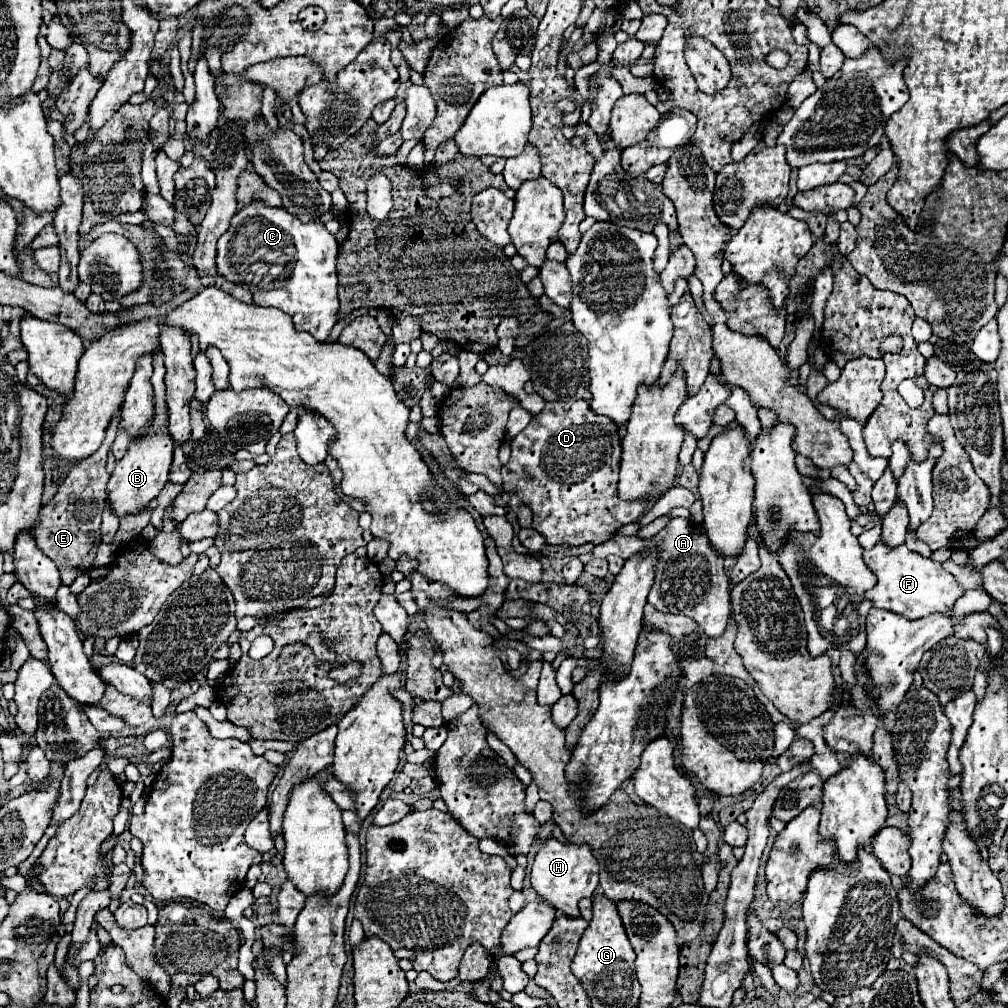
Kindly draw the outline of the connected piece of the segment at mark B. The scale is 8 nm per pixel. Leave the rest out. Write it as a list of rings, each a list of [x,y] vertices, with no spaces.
[[[152,426],[148,428],[148,434],[144,434],[144,438],[134,438],[130,442],[126,456],[116,464],[108,480],[108,502],[118,518],[142,512],[160,494],[160,490],[168,482],[172,452],[174,452],[174,442],[172,438],[168,438],[168,432],[154,434]]]

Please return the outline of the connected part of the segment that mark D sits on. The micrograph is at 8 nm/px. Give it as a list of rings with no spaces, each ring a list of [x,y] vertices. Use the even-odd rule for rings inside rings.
[[[574,400],[574,402],[548,402],[544,406],[544,410],[536,416],[532,416],[530,424],[510,442],[510,448],[512,448],[512,456],[510,456],[510,462],[502,468],[502,478],[504,478],[504,490],[506,492],[516,492],[518,498],[534,512],[534,520],[532,520],[532,528],[536,532],[540,532],[544,538],[546,538],[546,544],[552,544],[552,546],[582,546],[586,542],[590,544],[602,544],[606,542],[608,538],[612,538],[622,526],[630,524],[630,522],[636,522],[644,512],[646,512],[646,502],[624,502],[618,498],[616,494],[616,486],[618,486],[618,464],[620,464],[620,452],[622,452],[622,446],[620,446],[620,436],[618,436],[618,430],[616,426],[612,426],[612,422],[608,422],[608,418],[604,416],[598,416],[598,414],[592,414],[590,406],[586,400]]]

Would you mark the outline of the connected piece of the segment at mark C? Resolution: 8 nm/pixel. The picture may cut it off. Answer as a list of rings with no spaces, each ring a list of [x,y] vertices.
[[[252,202],[242,208],[230,222],[228,232],[218,242],[218,274],[226,280],[248,288],[252,292],[252,300],[258,306],[272,306],[286,312],[294,328],[300,332],[312,334],[318,342],[328,342],[330,330],[338,322],[338,278],[336,278],[336,256],[338,242],[324,226],[310,226],[292,218],[284,208],[268,208],[264,202]]]

